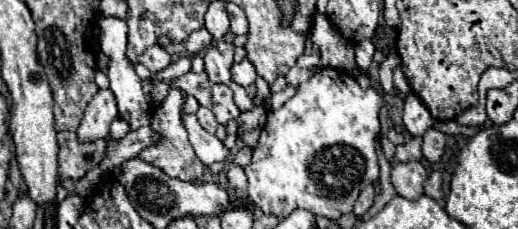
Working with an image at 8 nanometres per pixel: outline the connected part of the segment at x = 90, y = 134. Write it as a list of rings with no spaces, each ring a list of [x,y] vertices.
[[[98,90],[98,94],[90,100],[84,118],[76,130],[78,140],[90,142],[90,140],[106,138],[110,134],[110,124],[116,118],[118,118],[118,108],[114,94],[110,90]]]

